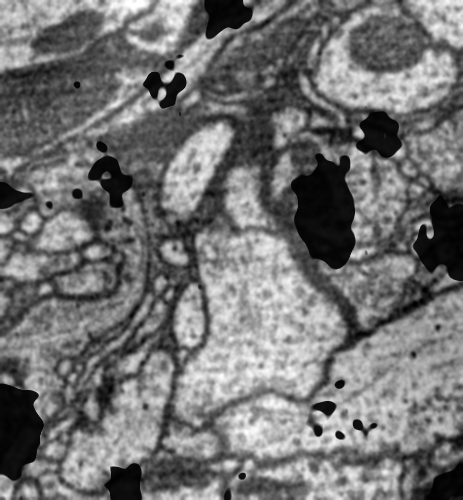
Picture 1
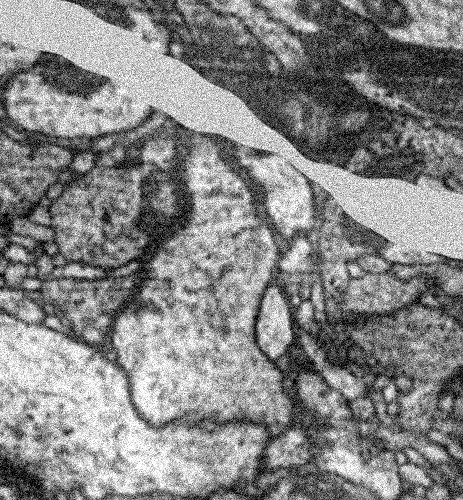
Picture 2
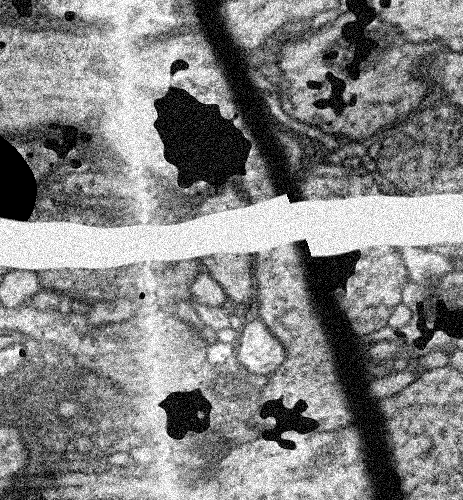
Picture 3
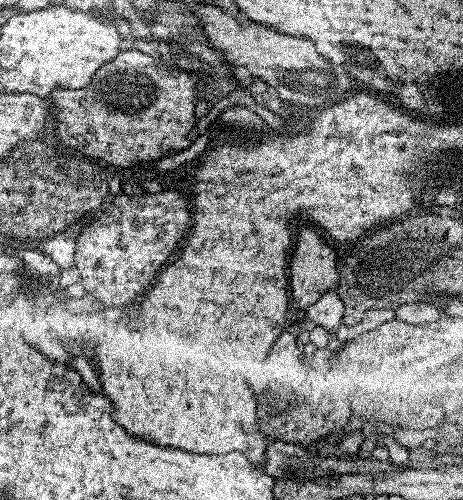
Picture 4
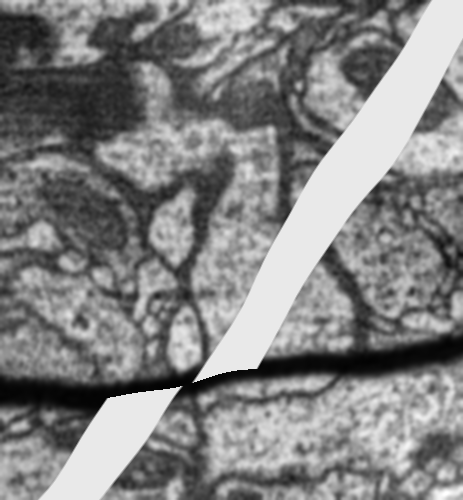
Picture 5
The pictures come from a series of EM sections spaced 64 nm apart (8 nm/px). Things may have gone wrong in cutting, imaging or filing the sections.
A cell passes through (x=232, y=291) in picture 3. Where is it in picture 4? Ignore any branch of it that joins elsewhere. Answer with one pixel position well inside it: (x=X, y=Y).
(x=312, y=269)

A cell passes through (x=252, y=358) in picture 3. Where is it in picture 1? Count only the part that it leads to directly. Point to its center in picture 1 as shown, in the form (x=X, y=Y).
(x=189, y=327)

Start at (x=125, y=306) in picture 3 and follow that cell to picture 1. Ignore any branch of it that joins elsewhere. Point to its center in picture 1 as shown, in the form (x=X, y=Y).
(x=94, y=252)

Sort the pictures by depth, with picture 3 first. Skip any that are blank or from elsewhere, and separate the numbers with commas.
3, 4, 5, 2, 1

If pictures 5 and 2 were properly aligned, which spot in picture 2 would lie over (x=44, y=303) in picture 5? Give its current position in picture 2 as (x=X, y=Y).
(x=412, y=297)

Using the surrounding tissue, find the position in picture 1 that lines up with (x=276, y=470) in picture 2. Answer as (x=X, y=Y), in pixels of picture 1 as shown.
(x=193, y=458)

